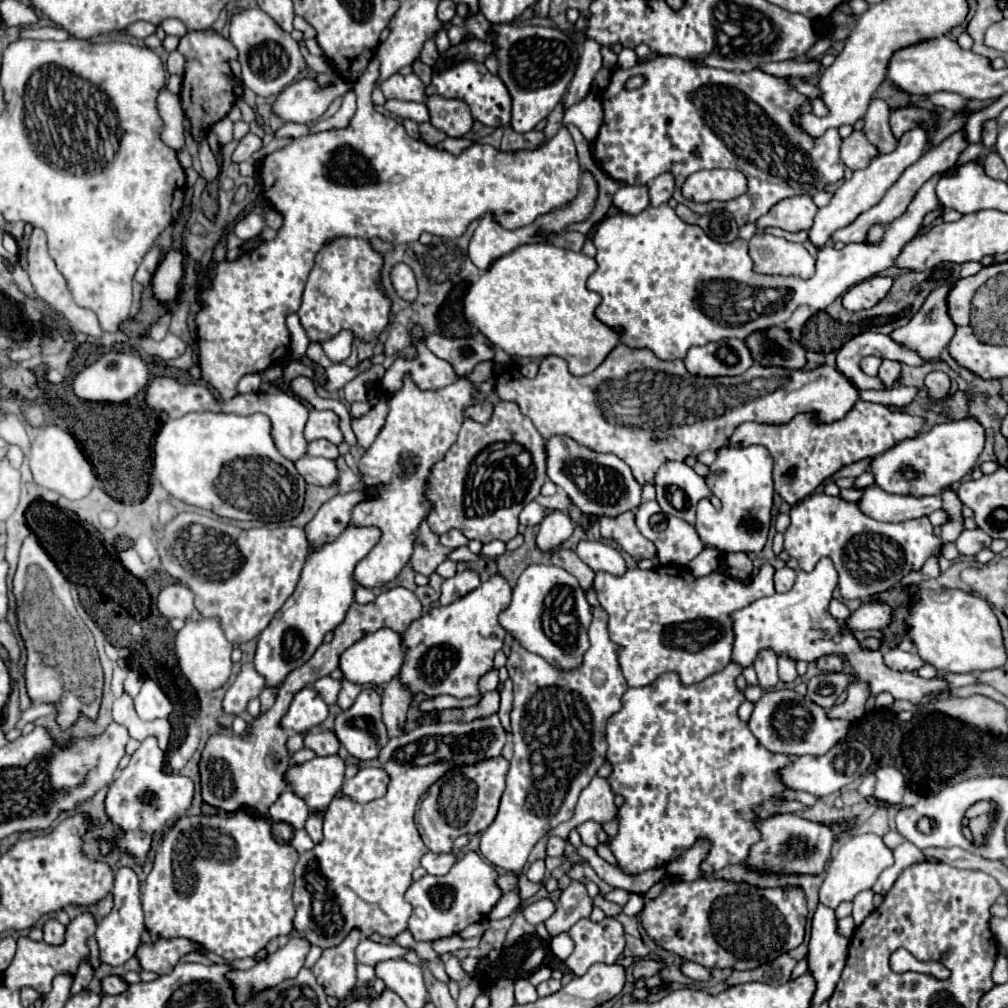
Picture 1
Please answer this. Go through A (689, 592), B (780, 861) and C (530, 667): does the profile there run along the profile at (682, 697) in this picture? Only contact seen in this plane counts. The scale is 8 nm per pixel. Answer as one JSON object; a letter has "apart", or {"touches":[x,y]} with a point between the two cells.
{"A":{"touches":[680,677]},"B":{"touches":[755,841]},"C":{"touches":[608,720]}}

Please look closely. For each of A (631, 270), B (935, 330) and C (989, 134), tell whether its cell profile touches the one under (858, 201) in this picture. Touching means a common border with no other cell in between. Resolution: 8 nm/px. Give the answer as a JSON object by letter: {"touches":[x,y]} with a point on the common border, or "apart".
{"A":{"touches":[823,247]},"B":"apart","C":"apart"}

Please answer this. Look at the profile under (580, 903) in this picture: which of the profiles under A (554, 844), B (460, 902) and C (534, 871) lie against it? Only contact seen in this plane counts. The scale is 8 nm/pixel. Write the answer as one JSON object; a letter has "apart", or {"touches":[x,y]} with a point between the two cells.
{"A":"apart","B":"apart","C":"apart"}

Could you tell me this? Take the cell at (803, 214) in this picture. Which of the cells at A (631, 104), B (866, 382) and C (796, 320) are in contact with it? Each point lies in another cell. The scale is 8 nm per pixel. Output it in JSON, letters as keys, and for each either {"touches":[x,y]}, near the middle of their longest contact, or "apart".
{"A":{"touches":[780,201]},"B":"apart","C":"apart"}

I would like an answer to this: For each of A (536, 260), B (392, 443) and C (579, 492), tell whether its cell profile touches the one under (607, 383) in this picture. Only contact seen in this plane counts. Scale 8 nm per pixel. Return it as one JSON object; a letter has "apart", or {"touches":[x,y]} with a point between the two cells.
{"A":{"touches":[567,365]},"B":{"touches":[493,388]},"C":{"touches":[599,451]}}

